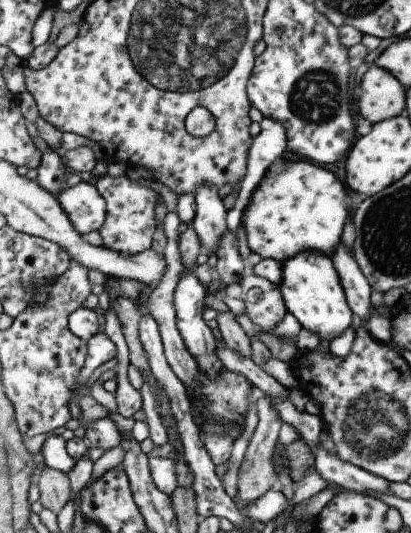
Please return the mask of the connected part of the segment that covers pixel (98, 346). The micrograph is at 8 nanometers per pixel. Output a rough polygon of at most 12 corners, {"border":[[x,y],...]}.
{"border":[[103,333],[88,341],[86,366],[76,391],[93,371],[117,355],[117,345]]}

